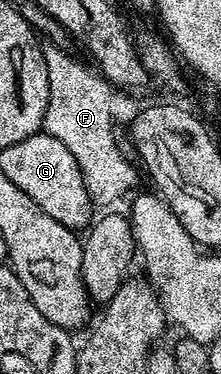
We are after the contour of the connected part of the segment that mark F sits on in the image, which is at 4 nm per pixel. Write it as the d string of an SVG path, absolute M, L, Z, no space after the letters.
M48 43L43 46L43 51L50 83L50 99L44 116L43 132L58 139L58 143L62 143L62 147L74 155L84 175L93 206L115 206L112 204L119 197L127 198L137 186L135 187L136 169L132 166L133 162L118 151L118 134L112 130L113 86L95 68L87 69L82 62L75 61L65 46Z

